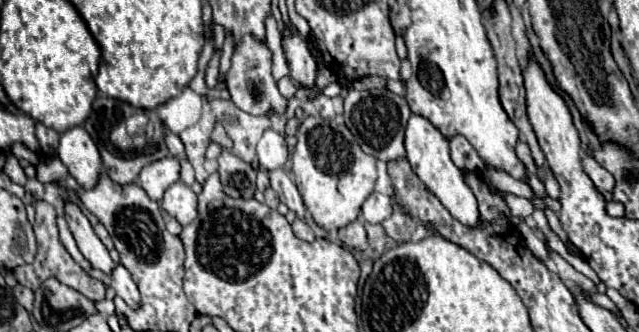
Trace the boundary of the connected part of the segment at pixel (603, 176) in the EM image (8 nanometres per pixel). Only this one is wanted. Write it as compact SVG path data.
M581 151L581 163L583 163L583 169L585 173L589 175L589 179L595 183L595 187L599 191L611 191L613 185L615 185L615 179L609 171L605 171L593 157L589 157L585 151Z

